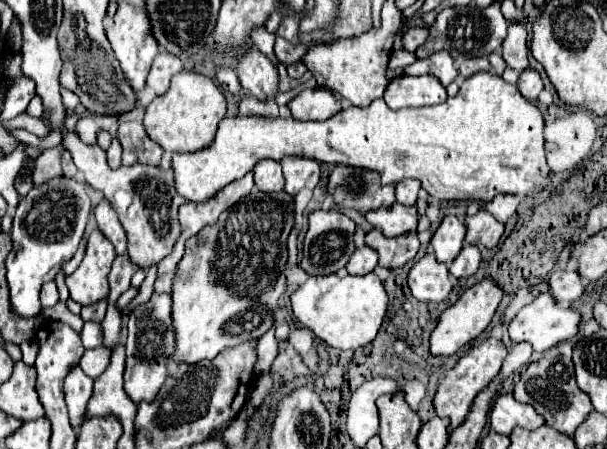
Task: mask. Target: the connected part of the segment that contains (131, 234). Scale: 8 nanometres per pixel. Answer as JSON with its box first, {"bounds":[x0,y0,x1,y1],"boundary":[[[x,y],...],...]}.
{"bounds":[62,131,186,269],"boundary":[[[66,131],[62,145],[72,153],[78,171],[84,175],[86,183],[92,189],[104,193],[104,197],[112,203],[118,213],[118,219],[128,235],[128,257],[140,269],[150,269],[158,265],[164,257],[168,257],[174,249],[174,243],[180,237],[180,221],[178,207],[186,203],[174,189],[172,169],[168,165],[148,167],[148,165],[132,165],[110,169],[106,163],[106,153],[98,145],[84,145],[74,131]]]}

